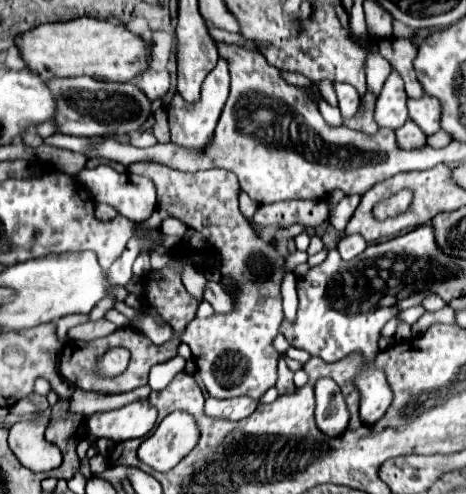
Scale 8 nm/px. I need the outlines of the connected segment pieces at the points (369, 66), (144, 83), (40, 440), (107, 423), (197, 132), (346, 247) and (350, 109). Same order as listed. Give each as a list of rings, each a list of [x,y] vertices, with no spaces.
[[[375,52],[367,54],[367,58],[365,58],[365,74],[367,74],[367,88],[371,92],[375,92],[375,94],[381,92],[389,72],[391,72],[391,64],[383,56],[379,56]]]
[[[147,68],[147,72],[143,72],[139,78],[135,78],[135,86],[149,98],[149,102],[165,96],[167,88],[169,88],[169,72],[161,70],[155,72],[151,68]]]
[[[37,416],[31,420],[21,420],[9,430],[9,446],[13,454],[33,472],[49,472],[58,468],[63,460],[59,448],[45,439],[47,424],[49,418]]]
[[[137,400],[123,408],[97,412],[87,420],[89,434],[97,438],[109,438],[113,442],[123,442],[131,438],[143,438],[155,426],[157,410],[149,400]]]
[[[219,60],[219,64],[205,78],[205,82],[201,86],[201,98],[197,102],[189,104],[181,98],[179,92],[175,92],[175,96],[167,108],[169,126],[171,126],[171,142],[177,146],[185,146],[185,148],[203,148],[205,144],[209,144],[213,138],[219,114],[223,110],[223,104],[227,100],[227,92],[229,92],[229,72],[227,72],[225,60]]]
[[[351,234],[351,236],[343,236],[337,244],[337,250],[341,254],[343,260],[351,260],[355,256],[359,256],[363,250],[367,248],[367,242],[361,234]]]
[[[335,82],[335,94],[337,94],[337,100],[339,100],[339,110],[341,110],[341,116],[345,120],[353,118],[357,114],[357,108],[359,108],[359,94],[355,92],[355,88],[351,88],[349,84],[339,84]]]

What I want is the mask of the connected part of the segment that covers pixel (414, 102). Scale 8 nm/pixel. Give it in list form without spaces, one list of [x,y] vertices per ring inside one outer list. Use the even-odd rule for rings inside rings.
[[[423,94],[421,98],[409,98],[409,118],[429,136],[439,132],[439,116],[441,116],[441,104],[429,94]]]

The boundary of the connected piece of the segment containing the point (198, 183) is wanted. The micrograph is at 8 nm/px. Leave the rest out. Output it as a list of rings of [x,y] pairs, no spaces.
[[[157,162],[131,164],[129,172],[147,176],[155,184],[157,208],[167,210],[189,228],[201,232],[213,244],[213,248],[217,248],[215,260],[221,274],[227,278],[227,284],[233,282],[237,286],[235,312],[193,320],[183,336],[175,335],[169,323],[160,325],[145,310],[139,311],[135,326],[154,344],[161,345],[175,337],[189,344],[193,362],[209,396],[249,396],[259,400],[277,382],[279,354],[271,342],[279,334],[279,324],[283,320],[281,280],[285,276],[285,256],[273,244],[263,242],[241,214],[237,202],[239,182],[233,172],[223,168],[181,172]]]

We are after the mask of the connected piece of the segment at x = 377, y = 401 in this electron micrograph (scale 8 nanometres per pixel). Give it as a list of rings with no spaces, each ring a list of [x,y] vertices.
[[[363,372],[357,376],[357,388],[361,392],[361,420],[375,424],[391,404],[391,390],[383,372]]]

